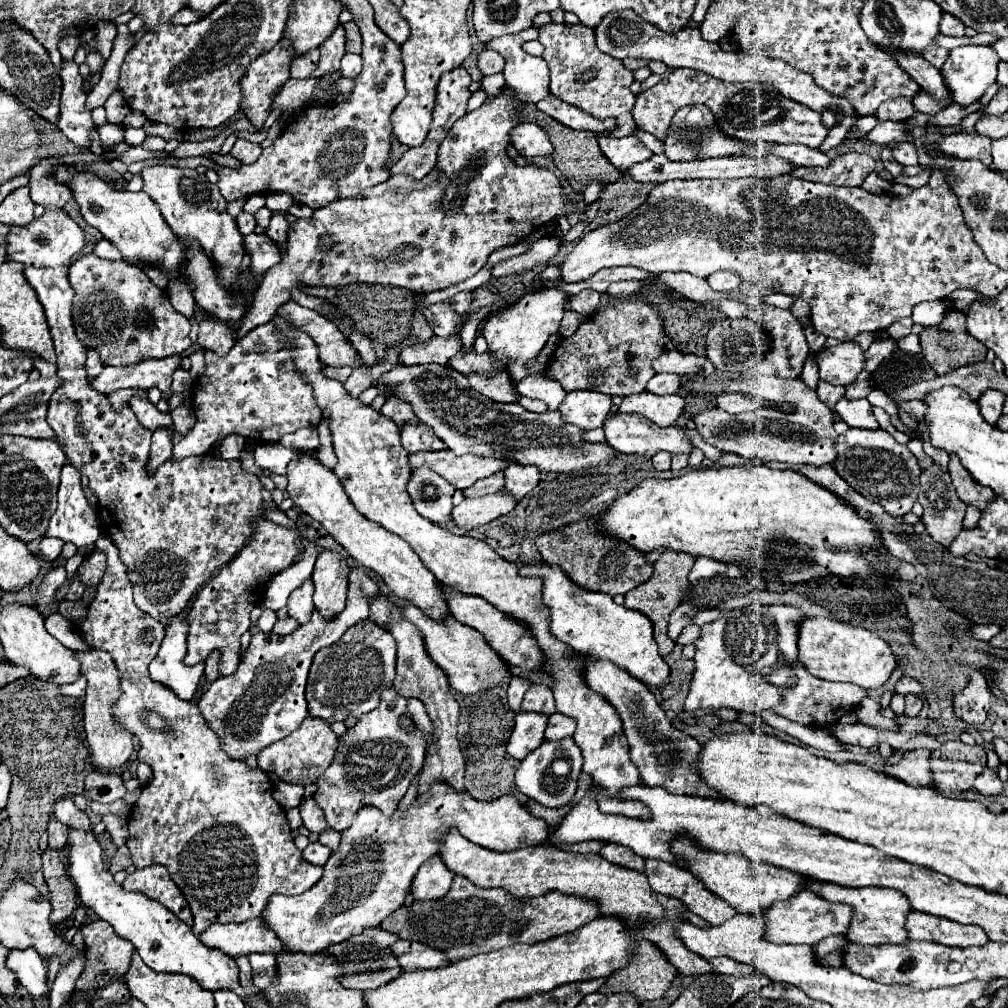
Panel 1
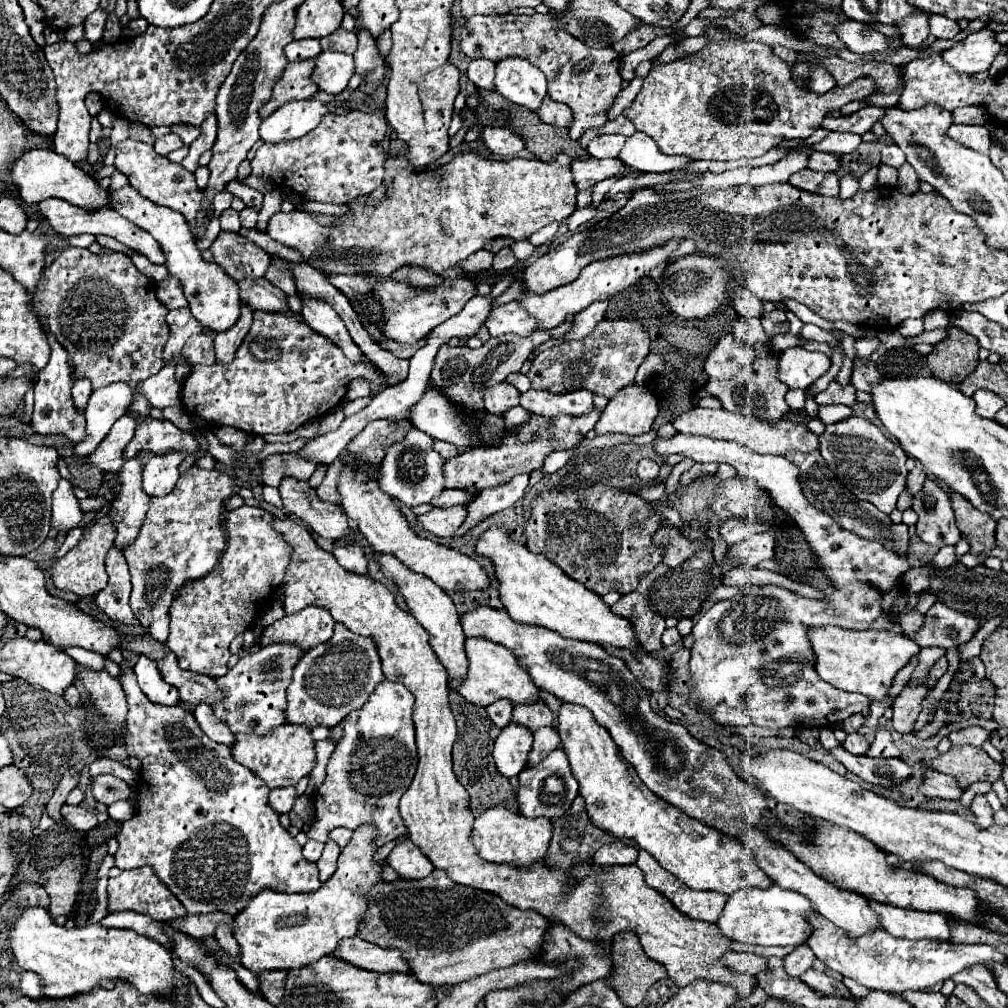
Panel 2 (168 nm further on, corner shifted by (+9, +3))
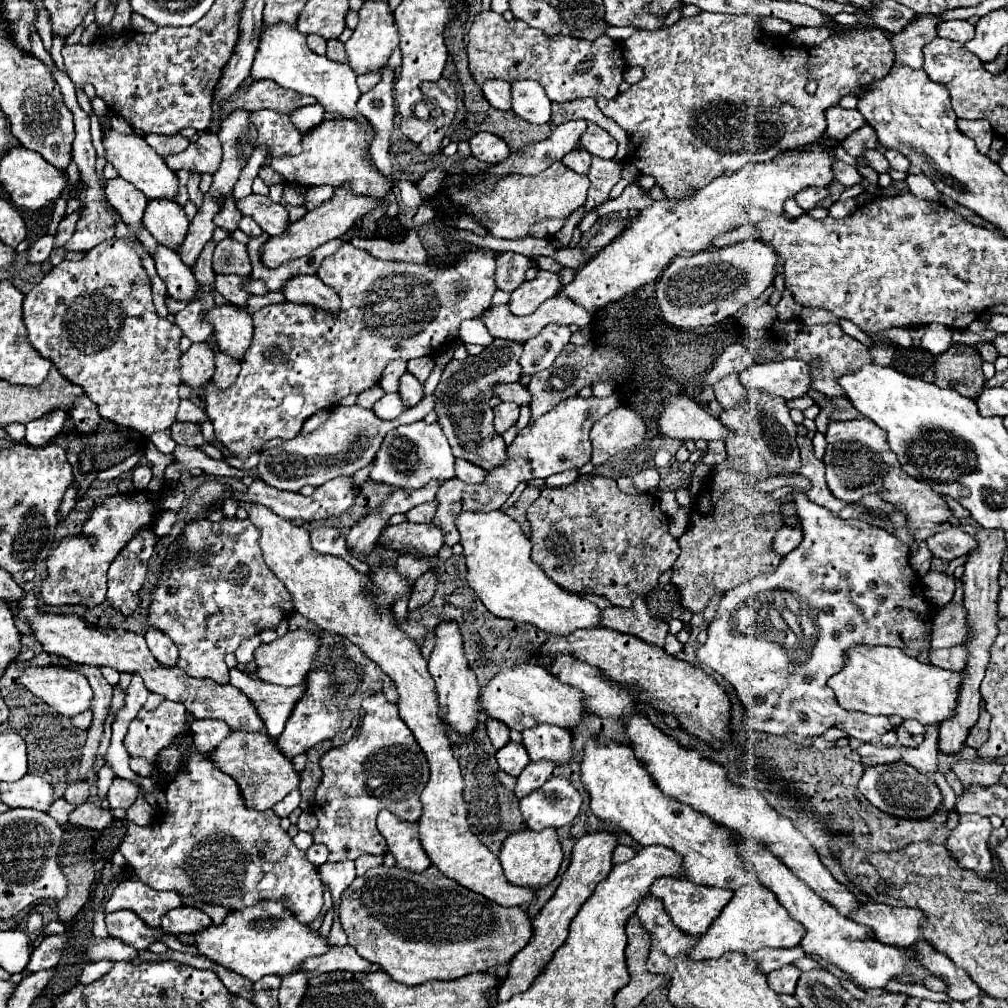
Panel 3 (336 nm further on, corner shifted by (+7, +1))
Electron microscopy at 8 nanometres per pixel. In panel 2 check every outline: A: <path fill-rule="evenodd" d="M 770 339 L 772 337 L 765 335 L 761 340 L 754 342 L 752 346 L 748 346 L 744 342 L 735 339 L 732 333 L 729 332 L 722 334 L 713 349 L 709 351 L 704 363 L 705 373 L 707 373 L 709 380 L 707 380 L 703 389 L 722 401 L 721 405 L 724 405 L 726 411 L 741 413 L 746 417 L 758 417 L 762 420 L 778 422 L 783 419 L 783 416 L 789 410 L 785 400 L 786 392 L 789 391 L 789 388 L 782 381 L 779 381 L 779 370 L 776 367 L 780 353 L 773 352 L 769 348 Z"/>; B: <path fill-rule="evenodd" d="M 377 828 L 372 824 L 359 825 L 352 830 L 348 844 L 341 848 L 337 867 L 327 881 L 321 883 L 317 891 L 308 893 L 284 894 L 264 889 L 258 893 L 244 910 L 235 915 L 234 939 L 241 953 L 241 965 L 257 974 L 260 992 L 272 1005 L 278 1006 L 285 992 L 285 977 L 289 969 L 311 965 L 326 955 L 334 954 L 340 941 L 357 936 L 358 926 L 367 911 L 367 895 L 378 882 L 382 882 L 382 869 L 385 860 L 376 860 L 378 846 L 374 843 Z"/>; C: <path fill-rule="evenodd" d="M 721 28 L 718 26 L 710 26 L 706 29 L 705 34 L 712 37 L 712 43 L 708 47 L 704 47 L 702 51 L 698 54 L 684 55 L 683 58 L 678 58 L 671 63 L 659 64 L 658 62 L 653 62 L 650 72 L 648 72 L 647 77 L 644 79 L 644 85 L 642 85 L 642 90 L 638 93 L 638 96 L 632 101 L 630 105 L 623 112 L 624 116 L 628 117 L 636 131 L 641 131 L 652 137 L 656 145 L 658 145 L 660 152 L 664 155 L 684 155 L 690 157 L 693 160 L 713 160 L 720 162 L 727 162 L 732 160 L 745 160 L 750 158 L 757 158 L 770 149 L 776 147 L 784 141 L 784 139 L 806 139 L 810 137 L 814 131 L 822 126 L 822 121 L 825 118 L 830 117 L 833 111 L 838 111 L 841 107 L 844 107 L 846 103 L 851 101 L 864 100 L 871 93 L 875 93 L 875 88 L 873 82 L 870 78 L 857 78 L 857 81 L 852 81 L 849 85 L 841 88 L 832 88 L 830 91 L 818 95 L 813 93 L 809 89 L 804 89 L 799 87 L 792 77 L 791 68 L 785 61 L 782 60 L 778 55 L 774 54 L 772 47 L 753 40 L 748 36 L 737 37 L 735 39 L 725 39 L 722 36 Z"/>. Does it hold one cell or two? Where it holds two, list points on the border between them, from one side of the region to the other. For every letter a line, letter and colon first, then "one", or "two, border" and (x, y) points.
A: two, border (751, 346), (753, 359), (749, 364), (741, 367), (726, 379), (709, 380)
B: two, border (286, 971), (273, 970), (256, 973)
C: one

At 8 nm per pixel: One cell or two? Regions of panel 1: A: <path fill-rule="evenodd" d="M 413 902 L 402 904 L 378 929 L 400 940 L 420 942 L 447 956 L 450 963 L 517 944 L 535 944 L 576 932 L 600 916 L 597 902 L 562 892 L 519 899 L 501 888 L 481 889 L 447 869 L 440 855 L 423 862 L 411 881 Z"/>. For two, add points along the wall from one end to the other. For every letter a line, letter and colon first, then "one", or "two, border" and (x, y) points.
A: two, border (454, 874), (446, 892), (437, 899), (413, 899)

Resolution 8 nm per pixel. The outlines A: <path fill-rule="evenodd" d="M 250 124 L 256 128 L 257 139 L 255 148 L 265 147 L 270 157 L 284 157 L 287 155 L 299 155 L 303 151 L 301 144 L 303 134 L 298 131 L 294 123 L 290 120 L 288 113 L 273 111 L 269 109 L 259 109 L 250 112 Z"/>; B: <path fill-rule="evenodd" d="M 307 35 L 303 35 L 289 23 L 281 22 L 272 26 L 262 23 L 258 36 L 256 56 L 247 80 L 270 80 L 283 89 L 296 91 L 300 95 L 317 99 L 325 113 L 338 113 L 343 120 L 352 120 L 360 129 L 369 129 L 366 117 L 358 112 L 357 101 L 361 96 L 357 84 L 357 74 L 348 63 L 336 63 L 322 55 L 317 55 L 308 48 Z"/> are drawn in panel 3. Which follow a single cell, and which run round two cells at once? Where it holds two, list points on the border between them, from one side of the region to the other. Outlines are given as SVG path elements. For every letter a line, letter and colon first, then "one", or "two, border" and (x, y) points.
A: one
B: one

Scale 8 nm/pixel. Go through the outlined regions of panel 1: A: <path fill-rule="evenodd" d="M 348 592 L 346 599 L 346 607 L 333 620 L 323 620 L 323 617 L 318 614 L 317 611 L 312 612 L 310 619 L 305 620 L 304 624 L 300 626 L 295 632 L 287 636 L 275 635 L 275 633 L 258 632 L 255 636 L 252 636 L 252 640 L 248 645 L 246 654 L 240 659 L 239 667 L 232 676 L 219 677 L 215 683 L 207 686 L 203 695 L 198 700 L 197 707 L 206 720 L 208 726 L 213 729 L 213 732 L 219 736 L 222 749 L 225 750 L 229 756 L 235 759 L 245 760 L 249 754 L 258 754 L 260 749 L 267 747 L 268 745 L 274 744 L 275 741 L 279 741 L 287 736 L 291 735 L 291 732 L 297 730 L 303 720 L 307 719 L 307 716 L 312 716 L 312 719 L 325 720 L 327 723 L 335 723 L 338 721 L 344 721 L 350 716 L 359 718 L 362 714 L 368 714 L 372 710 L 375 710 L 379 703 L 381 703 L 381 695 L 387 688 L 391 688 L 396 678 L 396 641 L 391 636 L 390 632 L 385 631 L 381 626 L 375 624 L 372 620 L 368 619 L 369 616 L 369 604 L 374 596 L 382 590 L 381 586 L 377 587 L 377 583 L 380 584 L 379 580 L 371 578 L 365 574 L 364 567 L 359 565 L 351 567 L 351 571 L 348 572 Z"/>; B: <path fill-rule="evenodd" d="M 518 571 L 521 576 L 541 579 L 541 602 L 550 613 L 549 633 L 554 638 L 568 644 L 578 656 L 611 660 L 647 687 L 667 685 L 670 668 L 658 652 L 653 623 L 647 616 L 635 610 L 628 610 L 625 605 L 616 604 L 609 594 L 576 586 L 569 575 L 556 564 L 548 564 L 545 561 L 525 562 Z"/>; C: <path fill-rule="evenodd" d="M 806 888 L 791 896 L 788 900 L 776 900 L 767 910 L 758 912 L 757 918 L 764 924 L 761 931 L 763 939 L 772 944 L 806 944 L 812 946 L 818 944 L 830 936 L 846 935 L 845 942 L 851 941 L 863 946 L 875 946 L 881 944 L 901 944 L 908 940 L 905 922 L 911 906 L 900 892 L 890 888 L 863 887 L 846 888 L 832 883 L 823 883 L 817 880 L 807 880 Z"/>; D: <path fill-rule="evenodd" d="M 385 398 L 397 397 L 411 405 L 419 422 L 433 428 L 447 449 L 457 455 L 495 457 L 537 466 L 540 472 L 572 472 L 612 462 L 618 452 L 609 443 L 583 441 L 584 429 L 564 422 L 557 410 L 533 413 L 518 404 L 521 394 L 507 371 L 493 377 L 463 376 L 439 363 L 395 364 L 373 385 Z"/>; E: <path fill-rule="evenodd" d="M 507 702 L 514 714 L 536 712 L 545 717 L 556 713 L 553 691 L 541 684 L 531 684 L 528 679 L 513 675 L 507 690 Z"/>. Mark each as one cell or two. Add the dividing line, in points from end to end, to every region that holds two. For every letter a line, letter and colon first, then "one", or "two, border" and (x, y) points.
A: two, border (367, 619), (354, 623), (336, 642), (326, 645), (313, 657), (304, 691), (309, 715)
B: one
C: two, border (805, 888), (809, 888), (825, 899), (845, 903), (850, 907), (851, 917), (846, 935)
D: two, border (468, 377), (468, 382), (476, 391), (493, 401), (517, 402)
E: two, border (532, 684), (524, 693), (520, 706), (521, 710)

